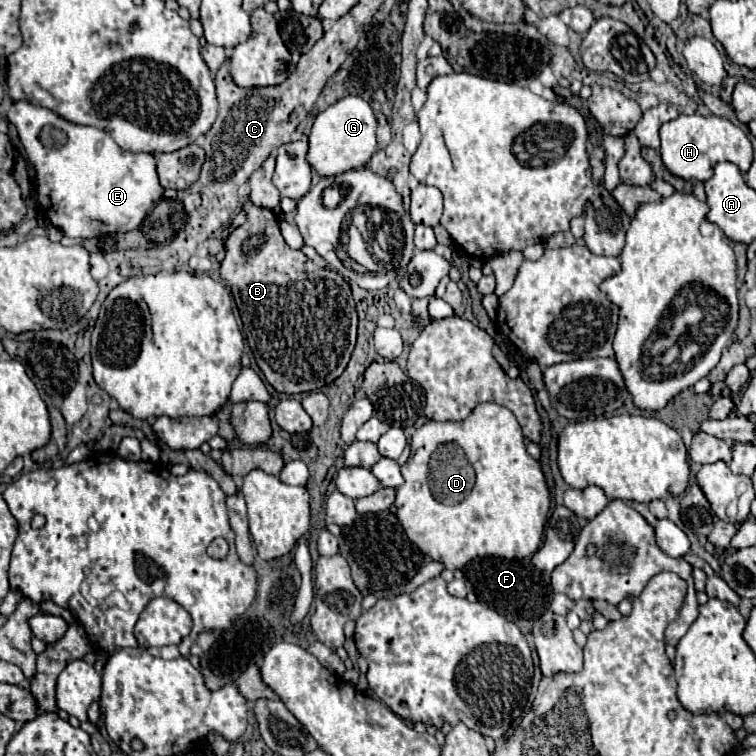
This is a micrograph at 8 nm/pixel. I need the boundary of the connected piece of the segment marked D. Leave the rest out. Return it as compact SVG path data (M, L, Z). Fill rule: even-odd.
M478 403L472 413L462 419L462 421L426 421L410 439L410 447L412 447L412 455L410 459L402 465L402 475L404 475L404 485L396 489L396 517L400 521L400 525L404 527L408 539L426 555L430 555L434 561L440 561L446 565L446 569L462 569L468 561L476 559L476 557L504 557L504 559L524 559L530 557L538 551L540 543L542 543L542 533L544 533L544 523L548 519L548 511L550 511L550 491L542 473L542 465L540 461L536 461L534 457L528 455L526 445L524 445L524 435L522 429L516 421L516 417L510 413L510 409L496 405L496 403ZM432 455L436 455L436 479L434 479L434 493L430 487L430 459Z

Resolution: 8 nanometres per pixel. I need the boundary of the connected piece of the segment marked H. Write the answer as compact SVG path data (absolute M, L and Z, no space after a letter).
M678 115L676 119L664 123L660 127L660 155L670 173L688 181L708 181L712 177L714 165L718 161L734 163L742 173L746 173L752 165L752 145L748 137L732 125L728 119L716 115Z

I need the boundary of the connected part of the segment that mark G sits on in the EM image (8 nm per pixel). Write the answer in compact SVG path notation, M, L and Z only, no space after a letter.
M348 95L326 111L318 113L310 131L310 149L308 149L308 163L316 169L318 175L338 175L346 169L364 167L376 151L376 117L372 107L362 99Z

